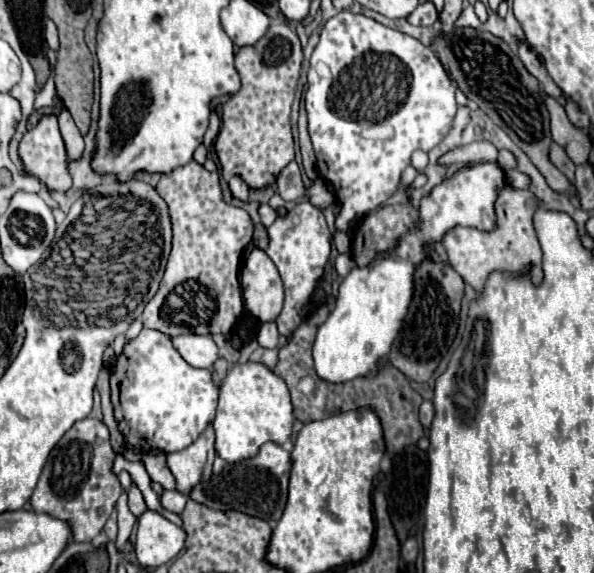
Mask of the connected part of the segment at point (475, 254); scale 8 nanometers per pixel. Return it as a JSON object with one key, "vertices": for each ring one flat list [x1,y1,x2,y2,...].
{"vertices":[[505,186,499,192,499,198,495,202,497,208,497,228,491,232,481,232,475,228,455,228,443,238,443,246,449,254,449,262,455,272,463,276,463,280,473,286,477,294,483,292,483,286,487,282,487,276,493,270,511,272,517,274,525,268,529,268,529,278,535,286,543,282,543,270,541,270,541,248,537,240,537,232,533,228,533,214,539,208,539,202,531,190,517,190,511,186]]}

